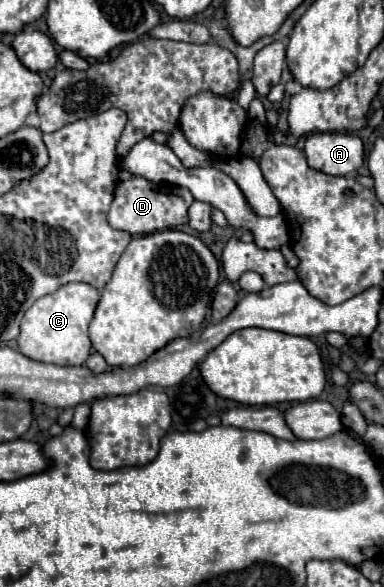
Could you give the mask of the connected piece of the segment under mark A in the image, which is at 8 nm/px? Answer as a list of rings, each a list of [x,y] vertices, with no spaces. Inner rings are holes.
[[[312,133],[306,137],[304,155],[316,171],[352,175],[364,163],[364,145],[354,133]]]

